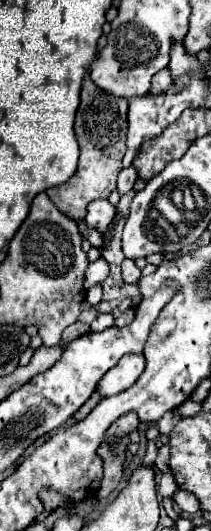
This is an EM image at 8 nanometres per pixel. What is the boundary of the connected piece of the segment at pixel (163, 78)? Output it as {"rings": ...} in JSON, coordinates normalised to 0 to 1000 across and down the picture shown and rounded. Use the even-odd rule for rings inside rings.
{"rings":[[[796,132],[739,136],[730,147],[720,147],[711,177],[758,177],[758,173],[787,173],[796,166],[806,166],[806,139],[796,139]]]}

